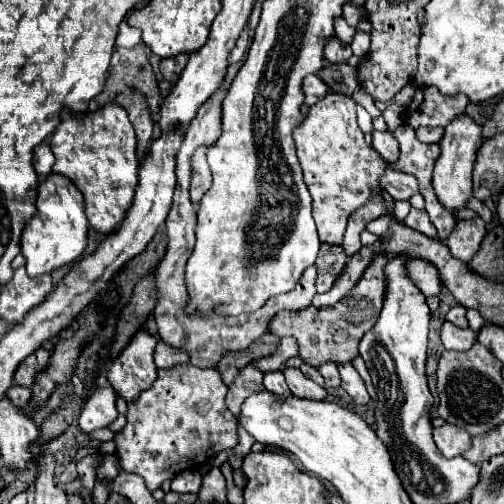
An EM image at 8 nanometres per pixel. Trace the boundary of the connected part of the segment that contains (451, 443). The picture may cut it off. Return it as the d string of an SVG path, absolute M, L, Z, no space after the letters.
M444 423L442 427L434 427L432 439L438 451L448 459L458 457L466 449L470 449L470 435L464 429L458 429L456 425L450 425L450 423Z

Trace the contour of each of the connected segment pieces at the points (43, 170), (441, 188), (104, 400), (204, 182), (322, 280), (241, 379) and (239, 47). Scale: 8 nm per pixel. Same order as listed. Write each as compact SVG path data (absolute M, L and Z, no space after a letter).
M44 143L42 145L38 145L36 147L36 157L34 157L34 167L36 167L36 173L40 175L40 177L46 177L46 175L50 175L52 173L52 155L46 151L44 153L44 149L48 149L48 147L44 147Z
M464 113L454 117L454 121L450 121L450 125L446 125L446 129L444 129L444 137L440 141L442 153L434 167L432 187L438 195L438 199L442 201L442 205L450 213L454 213L456 209L462 209L466 205L466 201L472 197L472 167L476 161L476 151L480 147L480 131L482 131L482 127L476 125L472 121L472 117L468 117Z
M110 385L96 389L96 391L88 397L88 401L86 401L86 405L84 405L84 409L82 409L80 417L78 417L80 429L90 433L90 431L102 429L102 427L106 427L108 423L112 423L112 421L118 417L116 397L118 397L118 395L114 393L114 389L112 389Z
M196 153L192 155L192 183L190 183L190 199L194 203L198 203L202 199L202 195L210 189L212 185L212 175L206 163L206 155L204 153Z
M322 243L320 253L318 253L318 261L316 261L316 267L318 267L318 281L316 281L318 293L324 293L334 285L334 281L338 279L340 271L346 265L346 261L348 261L348 257L346 257L342 245Z
M246 365L238 377L232 381L232 385L228 387L228 395L226 395L226 405L232 411L232 415L236 419L240 419L240 407L246 401L246 397L250 397L256 391L264 391L262 385L262 373L258 369L254 369L254 365Z
M248 27L240 33L240 37L238 37L238 41L236 41L236 45L234 45L234 49L232 49L232 53L230 53L230 63L238 63L242 57L244 57L244 53L246 53L246 49L248 49Z

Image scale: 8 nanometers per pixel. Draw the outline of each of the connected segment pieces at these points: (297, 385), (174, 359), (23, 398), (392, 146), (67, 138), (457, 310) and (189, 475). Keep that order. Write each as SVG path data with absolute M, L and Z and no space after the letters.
M284 369L286 383L290 391L300 397L300 399L310 399L310 401L324 401L326 399L326 389L316 385L312 379L304 377L300 369Z
M164 341L156 345L156 367L174 367L178 363L188 363L188 355L182 349L174 349Z
M14 385L10 391L8 391L8 397L10 401L16 405L16 407L26 407L32 399L32 391L30 387L20 387L20 385Z
M374 131L372 133L372 147L388 161L388 163L394 163L398 161L398 155L400 155L400 149L398 149L398 141L394 139L394 135L390 131Z
M104 105L100 107L96 113L70 113L70 111L62 111L62 121L56 127L56 131L52 133L52 153L56 157L54 163L54 171L70 177L74 181L74 185L80 189L80 193L84 195L84 213L88 219L88 225L104 235L110 235L114 231L118 231L118 227L122 225L126 211L130 209L132 201L134 201L134 193L136 193L136 185L138 185L138 157L136 157L136 135L134 135L134 127L128 119L128 113L120 107L120 105Z
M454 305L454 307L448 311L446 321L454 323L456 327L462 327L462 329L468 327L468 321L466 321L466 307L462 307L462 305Z
M186 469L172 479L170 489L176 493L198 493L200 485L202 485L202 475L194 469Z

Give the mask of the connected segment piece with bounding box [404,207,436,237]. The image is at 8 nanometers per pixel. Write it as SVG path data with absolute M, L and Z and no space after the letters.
M412 207L410 213L408 213L408 217L404 219L404 225L408 225L410 229L416 229L420 233L424 233L426 237L436 237L434 227L432 227L432 223L428 219L428 213L424 209L414 209Z

